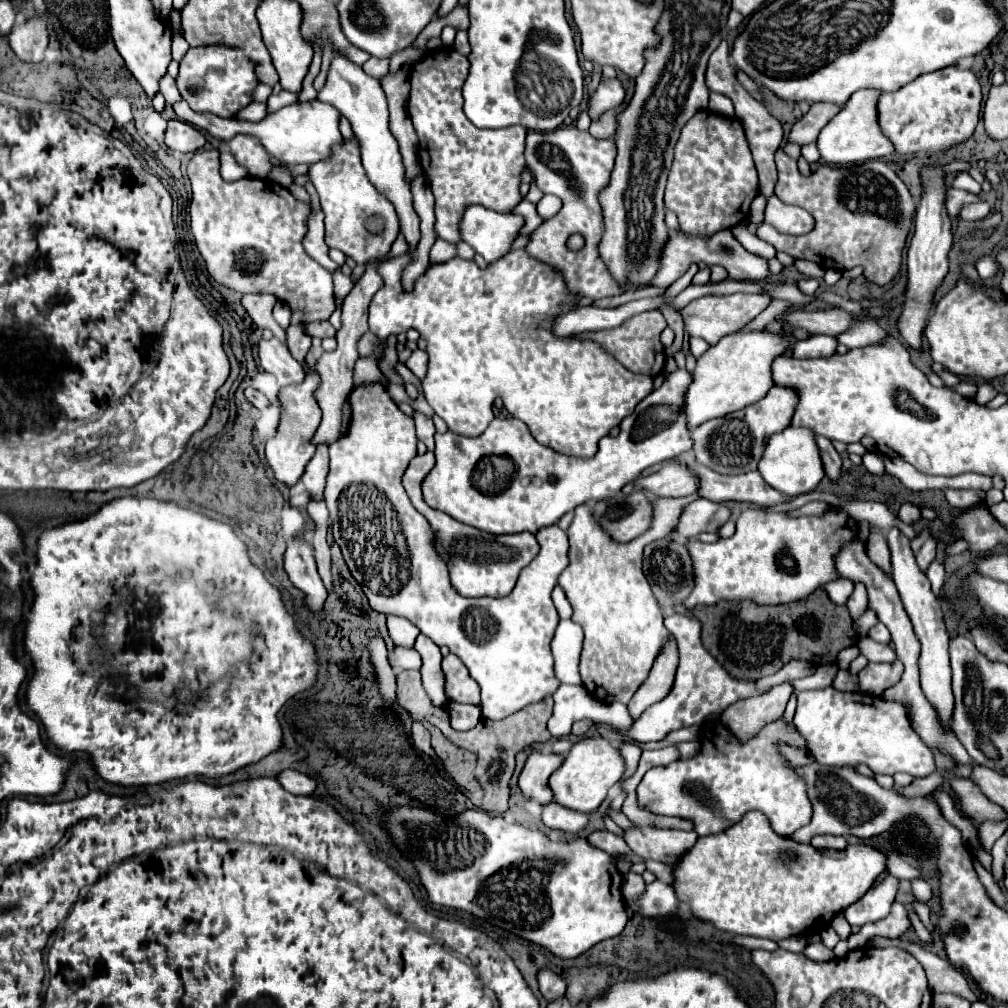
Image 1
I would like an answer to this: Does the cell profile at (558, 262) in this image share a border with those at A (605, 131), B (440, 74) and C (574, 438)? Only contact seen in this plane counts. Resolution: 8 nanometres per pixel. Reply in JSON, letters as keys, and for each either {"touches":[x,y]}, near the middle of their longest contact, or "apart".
{"A":{"touches":[597,138]},"B":{"touches":[524,150]},"C":{"touches":[538,259]}}

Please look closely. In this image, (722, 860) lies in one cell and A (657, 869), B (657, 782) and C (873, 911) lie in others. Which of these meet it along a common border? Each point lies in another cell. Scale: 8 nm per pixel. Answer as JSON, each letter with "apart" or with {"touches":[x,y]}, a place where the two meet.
{"A":{"touches":[673,876]},"B":{"touches":[740,819]},"C":{"touches":[858,899]}}

